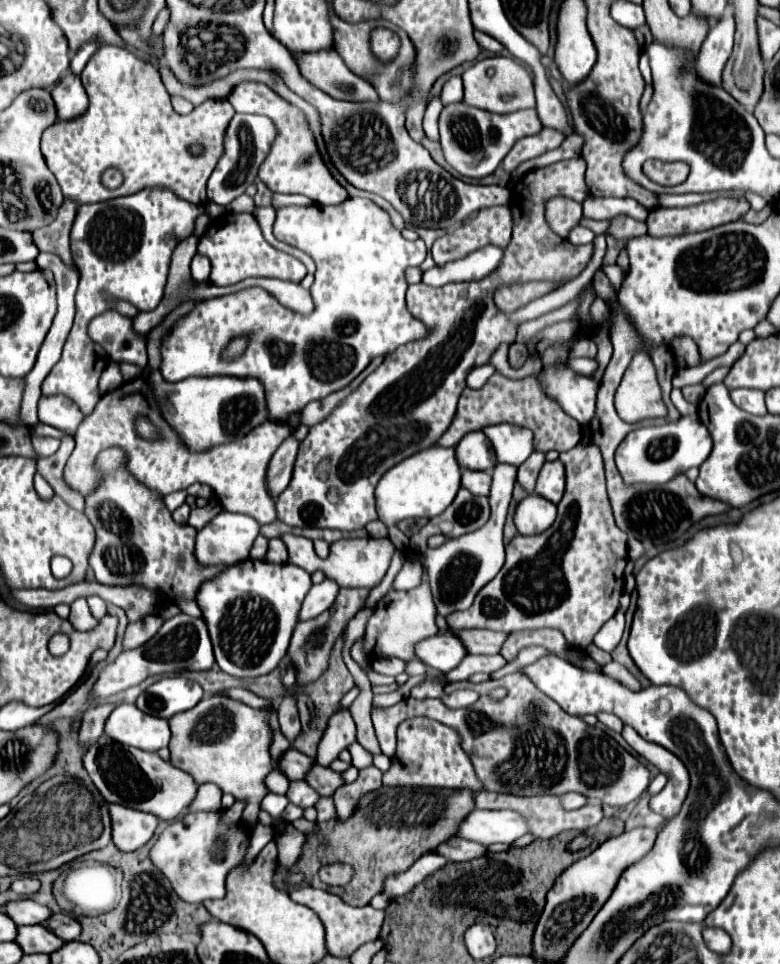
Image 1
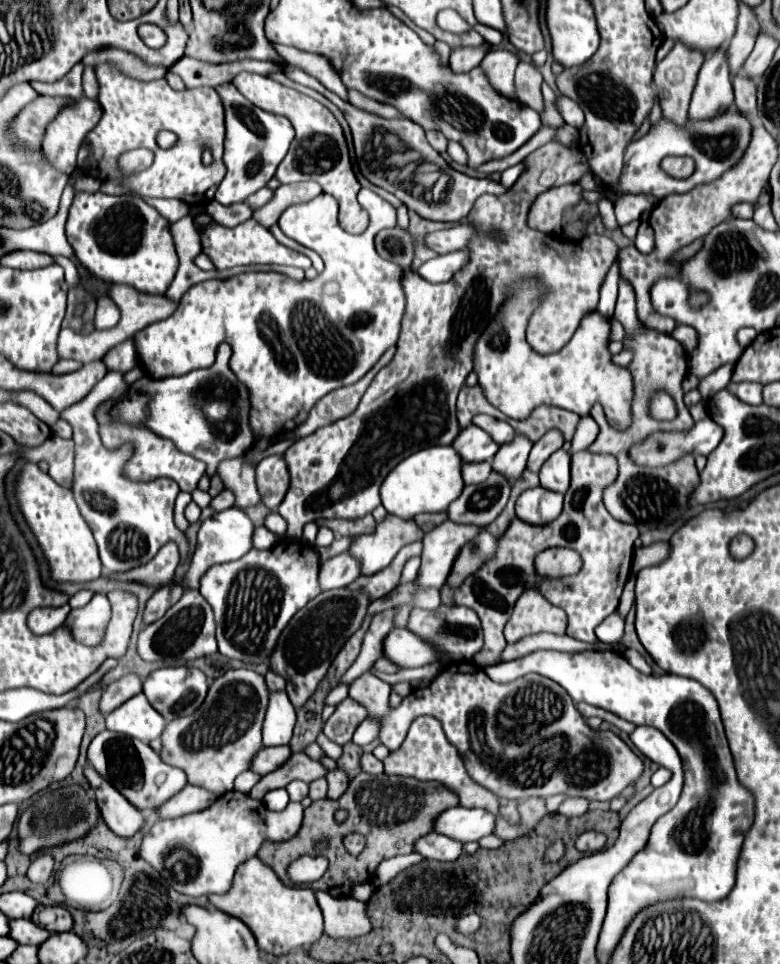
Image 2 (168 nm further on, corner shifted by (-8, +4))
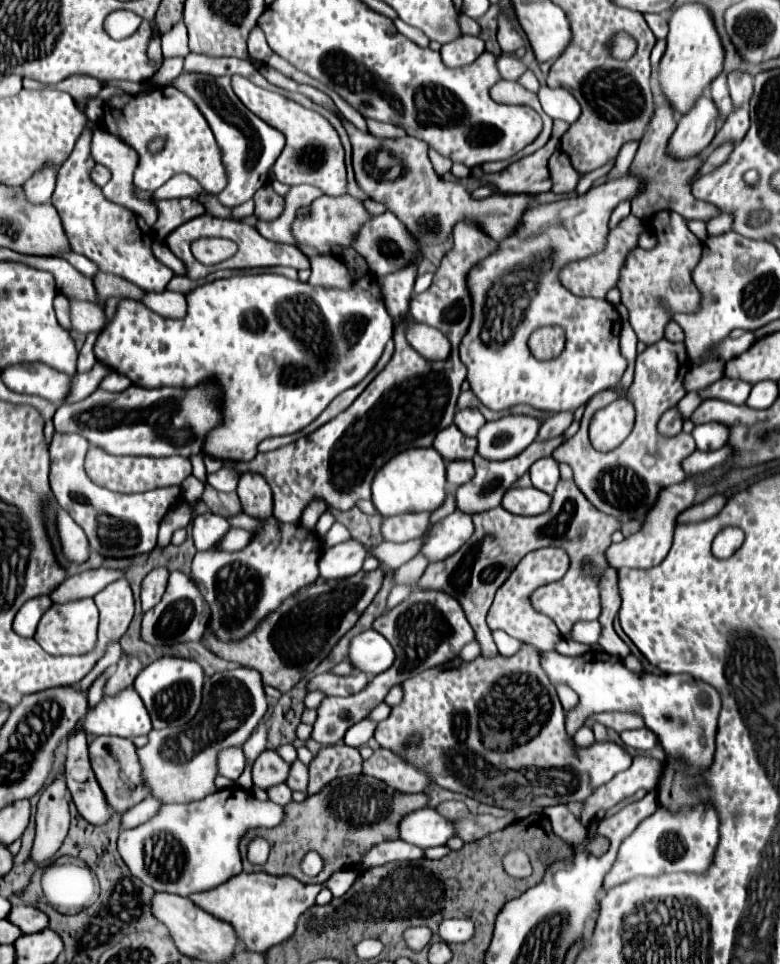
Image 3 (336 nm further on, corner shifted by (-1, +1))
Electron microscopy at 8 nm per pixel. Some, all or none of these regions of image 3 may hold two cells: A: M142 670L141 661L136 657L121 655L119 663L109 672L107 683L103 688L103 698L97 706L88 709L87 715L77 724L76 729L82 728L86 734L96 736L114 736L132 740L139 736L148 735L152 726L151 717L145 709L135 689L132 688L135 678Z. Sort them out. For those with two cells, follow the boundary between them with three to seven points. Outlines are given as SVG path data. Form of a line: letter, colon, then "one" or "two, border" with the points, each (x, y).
A: two, border (131, 687), (127, 687), (115, 695), (104, 697)

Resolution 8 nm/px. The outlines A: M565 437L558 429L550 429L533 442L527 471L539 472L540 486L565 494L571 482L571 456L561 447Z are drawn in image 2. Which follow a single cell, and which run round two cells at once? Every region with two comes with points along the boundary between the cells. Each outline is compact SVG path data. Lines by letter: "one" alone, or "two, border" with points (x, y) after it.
A: two, border (561, 448), (558, 448), (539, 467), (539, 471)

